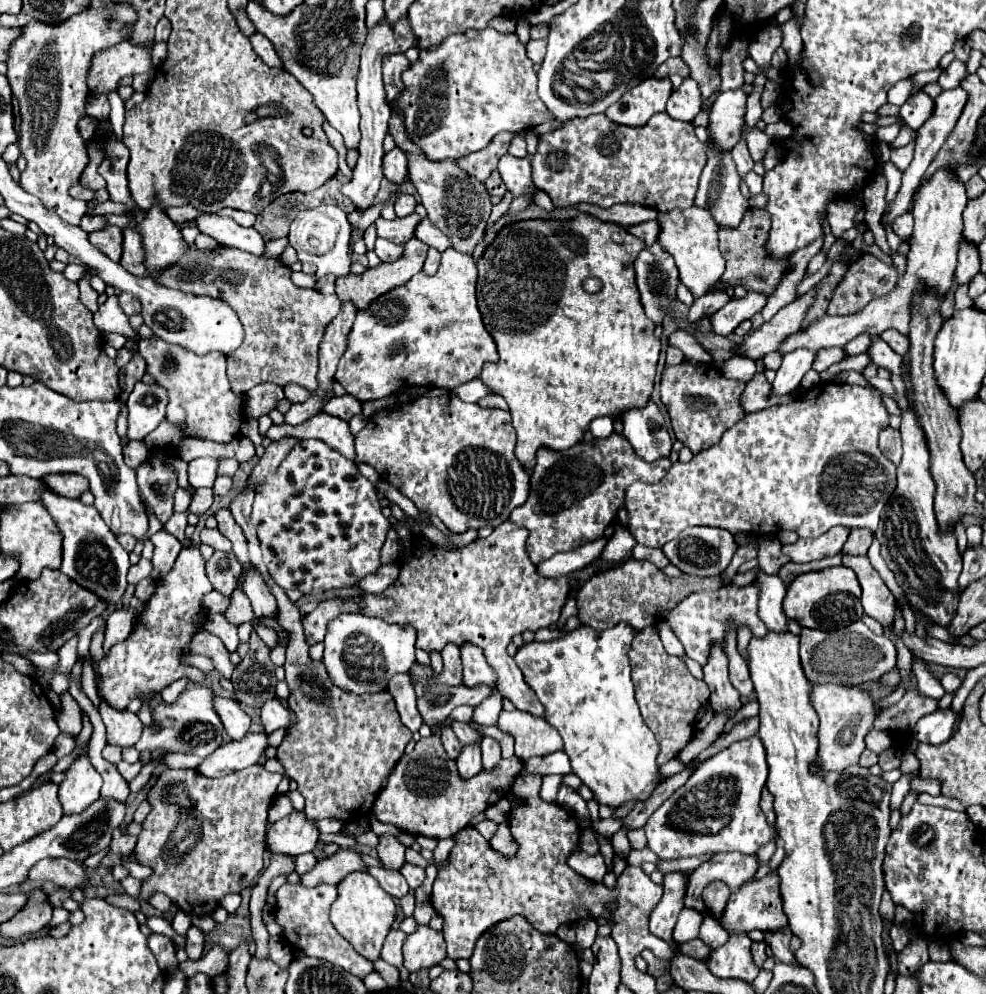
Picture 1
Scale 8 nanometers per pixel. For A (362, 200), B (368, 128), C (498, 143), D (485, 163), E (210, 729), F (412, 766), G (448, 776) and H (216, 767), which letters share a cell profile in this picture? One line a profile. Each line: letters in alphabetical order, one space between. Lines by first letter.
A B
C D
E
F G
H

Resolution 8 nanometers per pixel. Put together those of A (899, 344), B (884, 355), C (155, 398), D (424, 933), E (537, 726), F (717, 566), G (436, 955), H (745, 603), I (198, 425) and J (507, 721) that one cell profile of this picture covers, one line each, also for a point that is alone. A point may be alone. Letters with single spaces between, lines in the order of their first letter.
A
B
C
D G
E J
F
H
I

